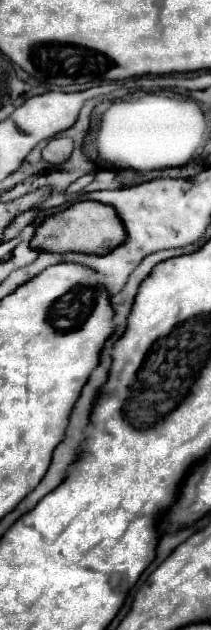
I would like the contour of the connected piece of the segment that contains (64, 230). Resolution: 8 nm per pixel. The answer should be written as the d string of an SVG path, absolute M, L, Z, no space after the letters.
M80 201L74 203L70 209L48 217L38 229L32 239L32 249L46 251L46 253L88 253L88 255L106 255L114 247L124 241L126 233L110 205L96 203L96 201Z

